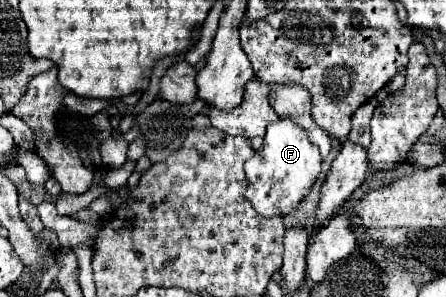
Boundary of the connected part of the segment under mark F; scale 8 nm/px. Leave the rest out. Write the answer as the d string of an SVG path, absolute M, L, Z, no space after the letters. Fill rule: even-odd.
M279 117L279 121L267 127L265 143L259 151L255 151L253 159L245 163L245 173L249 187L245 191L245 199L253 203L259 215L287 215L293 211L305 193L315 183L321 171L321 155L315 143L311 143L307 129L303 129L291 117Z

